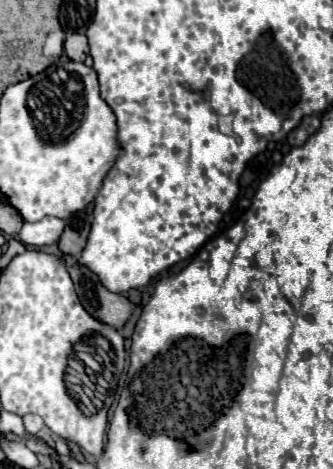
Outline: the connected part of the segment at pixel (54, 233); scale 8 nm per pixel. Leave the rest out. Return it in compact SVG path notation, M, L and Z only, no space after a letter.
M44 217L42 221L36 221L36 223L24 223L18 237L24 245L44 247L44 245L58 243L62 231L64 231L64 221L62 219Z

